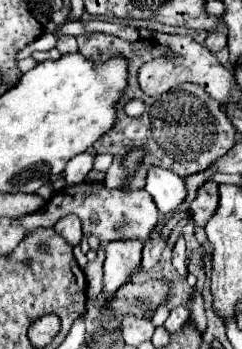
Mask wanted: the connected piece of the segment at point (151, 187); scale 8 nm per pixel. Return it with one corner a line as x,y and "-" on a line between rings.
157,166
149,170
145,190
153,196
161,216
167,216
173,210
177,210
177,206
183,204
183,198
187,198
187,188
183,186
183,178
171,174
171,170

